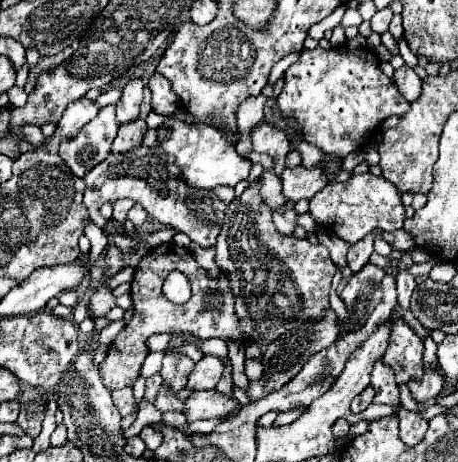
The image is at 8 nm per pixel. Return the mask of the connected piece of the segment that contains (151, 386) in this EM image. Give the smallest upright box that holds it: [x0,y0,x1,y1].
[145,373,161,403]

